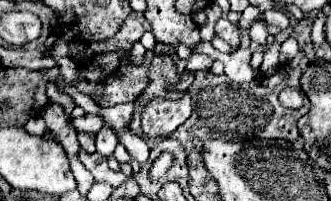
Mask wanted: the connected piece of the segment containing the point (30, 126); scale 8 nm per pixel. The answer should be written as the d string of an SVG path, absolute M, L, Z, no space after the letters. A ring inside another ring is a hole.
M32 117L32 119L24 125L24 129L26 129L28 133L32 133L32 135L48 135L48 133L46 133L46 123L44 123L42 117Z

